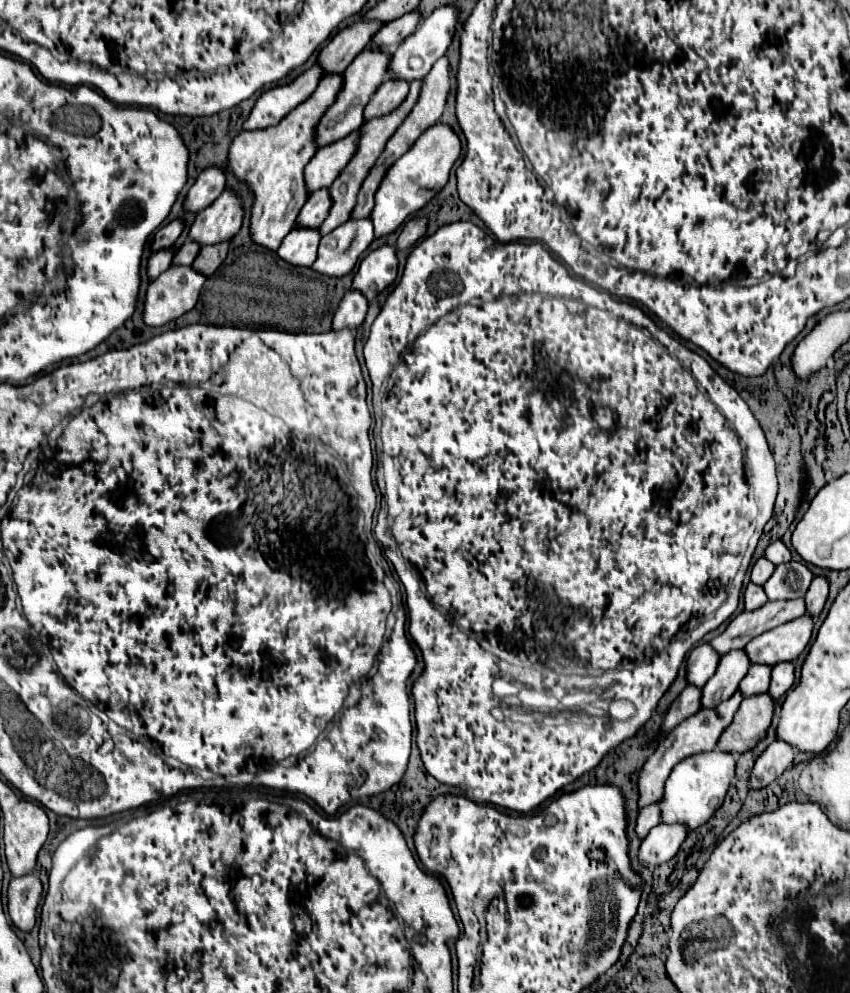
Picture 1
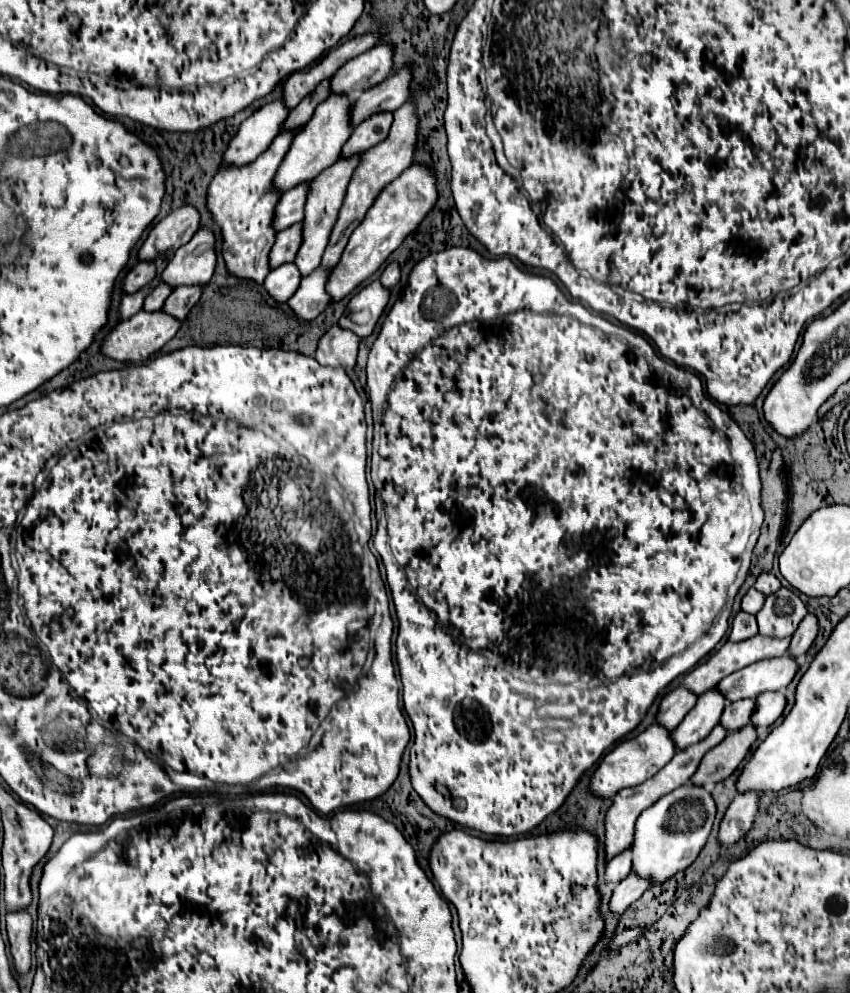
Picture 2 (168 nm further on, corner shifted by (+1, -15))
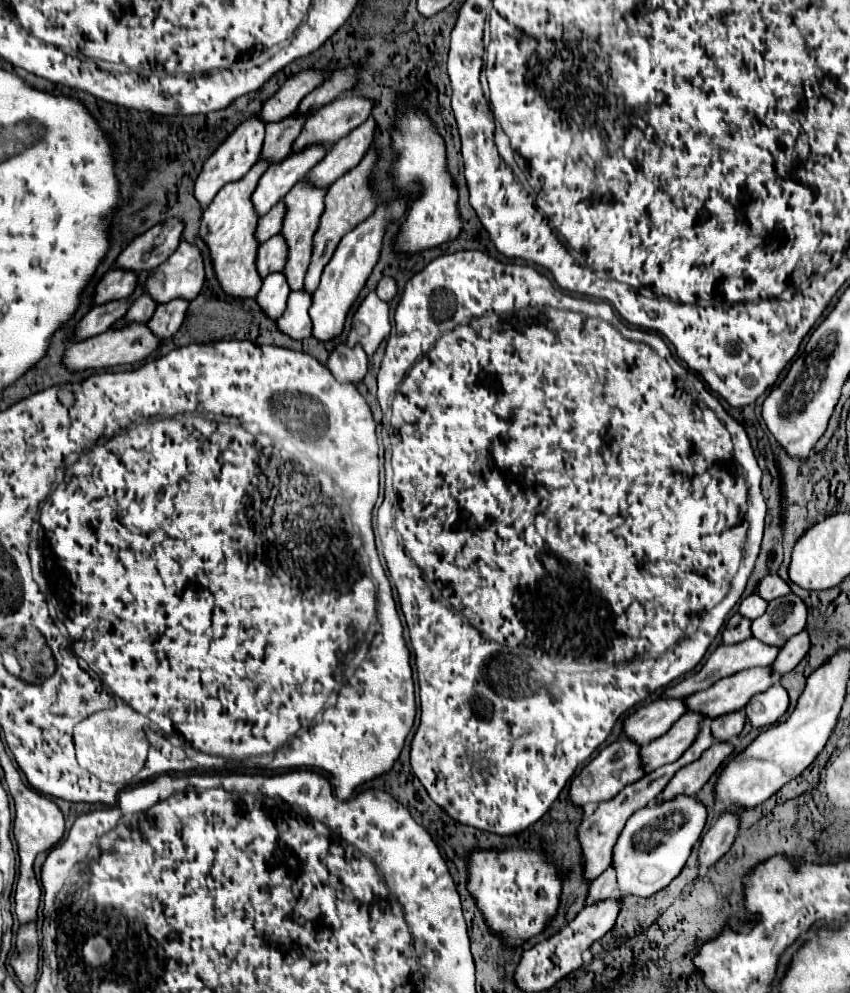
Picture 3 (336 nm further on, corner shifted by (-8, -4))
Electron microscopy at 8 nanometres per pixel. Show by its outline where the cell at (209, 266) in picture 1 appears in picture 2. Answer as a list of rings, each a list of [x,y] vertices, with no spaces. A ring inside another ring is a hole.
[[[186,285],[186,287],[176,287],[172,291],[172,295],[166,299],[164,303],[164,311],[174,315],[176,319],[186,319],[186,315],[190,313],[190,309],[196,305],[196,301],[202,295],[202,287],[198,285]]]

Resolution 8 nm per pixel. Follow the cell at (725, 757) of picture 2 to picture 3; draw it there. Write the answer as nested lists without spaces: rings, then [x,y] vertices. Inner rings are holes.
[[[715,742],[709,750],[703,752],[703,756],[695,762],[691,762],[689,766],[681,768],[671,782],[667,784],[667,788],[657,796],[655,802],[667,802],[677,798],[679,794],[685,796],[693,796],[697,794],[703,784],[711,778],[711,774],[721,766],[721,762],[733,752],[733,746],[729,746],[727,742]]]

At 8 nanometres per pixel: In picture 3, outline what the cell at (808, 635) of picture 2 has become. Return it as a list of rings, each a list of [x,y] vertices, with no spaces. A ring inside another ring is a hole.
[[[805,630],[799,632],[797,636],[791,636],[791,640],[787,640],[787,644],[779,650],[779,656],[771,664],[773,678],[779,680],[783,674],[791,672],[807,654],[807,650],[809,650],[809,636]]]

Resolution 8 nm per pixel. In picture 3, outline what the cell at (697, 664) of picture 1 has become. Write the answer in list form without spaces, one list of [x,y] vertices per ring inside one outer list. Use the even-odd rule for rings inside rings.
[[[659,698],[647,706],[637,708],[631,716],[623,720],[623,736],[639,746],[645,746],[657,736],[663,736],[683,714],[685,704],[681,698]]]

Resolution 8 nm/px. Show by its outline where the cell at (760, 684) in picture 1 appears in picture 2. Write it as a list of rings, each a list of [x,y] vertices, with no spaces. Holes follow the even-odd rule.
[[[740,699],[738,703],[728,703],[726,709],[724,709],[724,713],[722,713],[720,723],[730,733],[734,729],[740,729],[740,727],[748,725],[752,711],[754,711],[754,699]]]

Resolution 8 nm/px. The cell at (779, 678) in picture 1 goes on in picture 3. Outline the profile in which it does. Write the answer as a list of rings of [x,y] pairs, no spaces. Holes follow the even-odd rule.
[[[773,684],[765,692],[755,694],[755,698],[751,698],[749,704],[745,706],[745,712],[751,726],[763,728],[775,724],[787,712],[787,708],[789,708],[787,690],[781,684]]]

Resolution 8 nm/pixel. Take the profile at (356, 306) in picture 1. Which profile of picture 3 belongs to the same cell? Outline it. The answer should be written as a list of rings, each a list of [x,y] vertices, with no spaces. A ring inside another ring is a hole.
[[[341,344],[329,356],[329,370],[335,380],[357,384],[367,374],[367,356],[361,346],[347,348],[347,344]]]

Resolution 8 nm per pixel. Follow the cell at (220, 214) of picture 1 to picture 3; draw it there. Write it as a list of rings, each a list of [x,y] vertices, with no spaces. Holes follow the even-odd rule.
[[[181,242],[159,268],[155,268],[143,282],[143,292],[157,304],[167,304],[175,298],[193,300],[203,286],[203,258],[197,246]]]

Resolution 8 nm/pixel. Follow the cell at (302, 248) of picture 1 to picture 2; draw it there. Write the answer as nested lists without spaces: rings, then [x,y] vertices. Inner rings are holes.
[[[284,263],[282,267],[272,269],[268,273],[264,287],[278,303],[284,303],[294,295],[300,281],[302,281],[302,273],[298,271],[298,267],[294,263]]]

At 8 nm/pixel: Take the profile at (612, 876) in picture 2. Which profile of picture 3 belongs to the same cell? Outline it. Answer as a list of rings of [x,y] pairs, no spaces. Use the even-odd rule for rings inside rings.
[[[607,868],[607,872],[603,872],[599,878],[595,878],[589,884],[589,892],[587,892],[587,904],[595,904],[599,900],[607,900],[611,898],[615,890],[615,872],[611,868]]]

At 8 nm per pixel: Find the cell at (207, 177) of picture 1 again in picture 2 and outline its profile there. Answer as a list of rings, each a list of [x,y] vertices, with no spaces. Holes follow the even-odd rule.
[[[178,207],[156,223],[138,251],[140,259],[170,259],[174,251],[186,245],[200,229],[200,211],[196,207]]]

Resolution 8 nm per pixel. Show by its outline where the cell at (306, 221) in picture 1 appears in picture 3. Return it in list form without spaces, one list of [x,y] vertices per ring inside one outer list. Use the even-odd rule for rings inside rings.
[[[273,236],[271,240],[263,242],[259,246],[259,254],[255,260],[255,266],[259,268],[259,276],[269,276],[271,272],[281,272],[287,260],[287,244],[283,240],[283,236]]]

